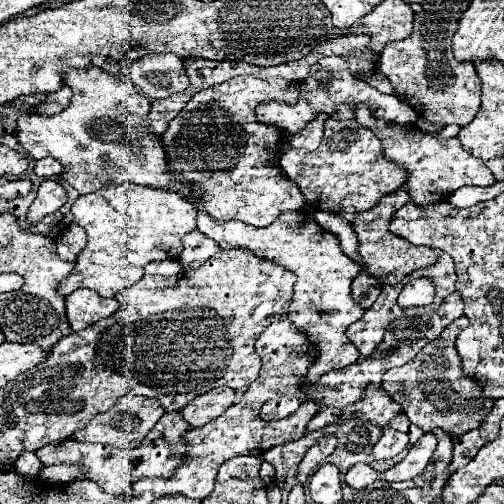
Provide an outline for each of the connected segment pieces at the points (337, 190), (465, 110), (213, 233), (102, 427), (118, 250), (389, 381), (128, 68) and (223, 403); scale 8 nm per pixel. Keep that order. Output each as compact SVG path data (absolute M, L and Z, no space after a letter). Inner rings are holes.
M340 107L328 117L324 137L316 151L308 153L304 149L290 149L282 153L282 171L300 187L302 195L314 209L340 215L368 211L384 193L392 193L404 185L404 169L384 159L376 135L360 127L354 111L348 107Z
M456 1L456 5L432 5L432 9L428 9L426 5L418 7L414 15L414 33L404 41L386 45L380 55L380 71L390 81L394 95L400 97L404 103L408 103L412 109L416 109L420 117L436 125L466 127L474 121L474 117L480 111L480 77L474 65L460 65L460 61L452 57L450 39L464 11L466 11L466 5L462 1Z
M198 213L198 229L204 235L218 241L220 249L244 247L296 273L298 288L293 290L290 307L288 307L288 319L292 321L294 329L302 331L316 349L314 365L308 369L306 375L308 383L326 371L342 369L356 363L360 353L346 339L344 333L350 323L358 321L364 315L364 309L358 303L354 303L350 295L350 285L354 277L360 273L360 267L340 249L340 239L336 235L326 233L316 225L312 213L284 213L272 225L262 229L242 221L218 223L212 221L206 213ZM326 311L334 311L334 317L318 317L320 313Z
M138 395L122 397L112 409L108 409L106 413L98 413L82 431L76 431L74 439L82 443L104 443L104 445L122 447L122 449L136 449L162 415L164 415L164 407L156 399L138 397Z
M112 183L104 189L98 189L88 195L80 195L72 205L74 223L84 227L88 235L88 245L76 259L76 267L66 277L64 285L60 285L60 293L68 295L80 287L88 287L100 297L114 298L116 293L132 287L142 279L142 271L150 261L156 259L178 259L182 253L182 237L196 229L196 209L192 203L180 197L178 193L170 193L166 189L154 189L136 183Z
M468 317L456 319L442 335L426 345L412 361L404 367L394 367L382 377L382 389L404 409L408 419L422 431L432 431L440 427L450 437L458 437L470 429L480 427L480 421L488 415L494 401L480 401L480 389L460 373L460 357L456 353L454 341L462 329L470 325Z
M172 53L166 55L144 55L140 61L122 67L122 73L152 99L164 99L182 93L190 87L184 61Z
M216 387L208 393L196 395L180 413L192 427L202 427L208 421L222 415L234 403L234 391L228 387Z

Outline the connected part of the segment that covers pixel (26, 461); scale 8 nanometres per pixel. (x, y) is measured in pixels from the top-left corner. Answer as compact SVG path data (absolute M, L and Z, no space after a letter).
M22 451L22 457L18 457L16 463L14 463L14 469L20 471L20 473L38 473L42 469L42 463L36 457L36 453Z

